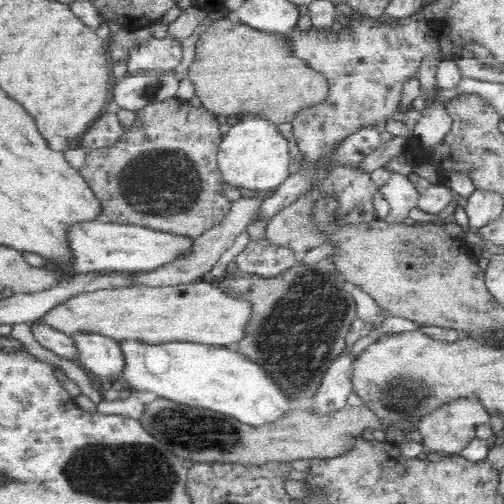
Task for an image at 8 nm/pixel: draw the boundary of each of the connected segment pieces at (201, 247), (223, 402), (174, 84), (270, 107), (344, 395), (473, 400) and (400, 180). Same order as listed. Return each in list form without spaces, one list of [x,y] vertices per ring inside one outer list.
[[[256,191],[254,197],[241,197],[239,201],[234,201],[227,217],[218,226],[193,239],[193,245],[189,253],[178,257],[173,263],[162,266],[156,271],[136,271],[138,285],[177,286],[178,284],[196,283],[201,280],[203,275],[213,270],[220,256],[234,244],[236,236],[242,234],[244,230],[246,231],[246,226],[251,224],[252,218],[260,210],[262,201],[263,195],[258,191]]]
[[[127,339],[121,341],[119,345],[124,360],[121,376],[130,384],[131,390],[154,392],[154,394],[158,394],[158,398],[212,410],[250,426],[274,422],[289,410],[289,399],[284,395],[284,391],[274,383],[274,379],[268,375],[268,372],[238,352],[226,350],[222,346],[192,342],[166,342],[154,345],[137,339]]]
[[[175,69],[168,71],[140,71],[129,74],[115,83],[112,88],[112,107],[124,110],[140,110],[155,102],[174,98],[178,90],[178,76]]]
[[[221,18],[199,35],[195,47],[195,60],[189,66],[186,77],[195,85],[195,94],[211,113],[226,116],[260,115],[271,123],[284,124],[302,109],[324,102],[329,86],[322,73],[311,68],[306,61],[293,53],[286,34],[270,34],[232,19]]]
[[[343,351],[330,363],[310,407],[314,409],[314,413],[332,413],[347,406],[348,395],[352,391],[351,377],[355,362],[351,351],[348,354]]]
[[[477,396],[456,398],[453,402],[444,404],[434,413],[426,414],[418,420],[417,429],[423,437],[421,443],[425,451],[457,454],[473,439],[477,438],[477,428],[481,424],[490,422],[490,411]]]
[[[392,174],[380,188],[380,193],[389,203],[389,213],[384,220],[402,223],[412,208],[417,206],[419,194],[406,175]]]

